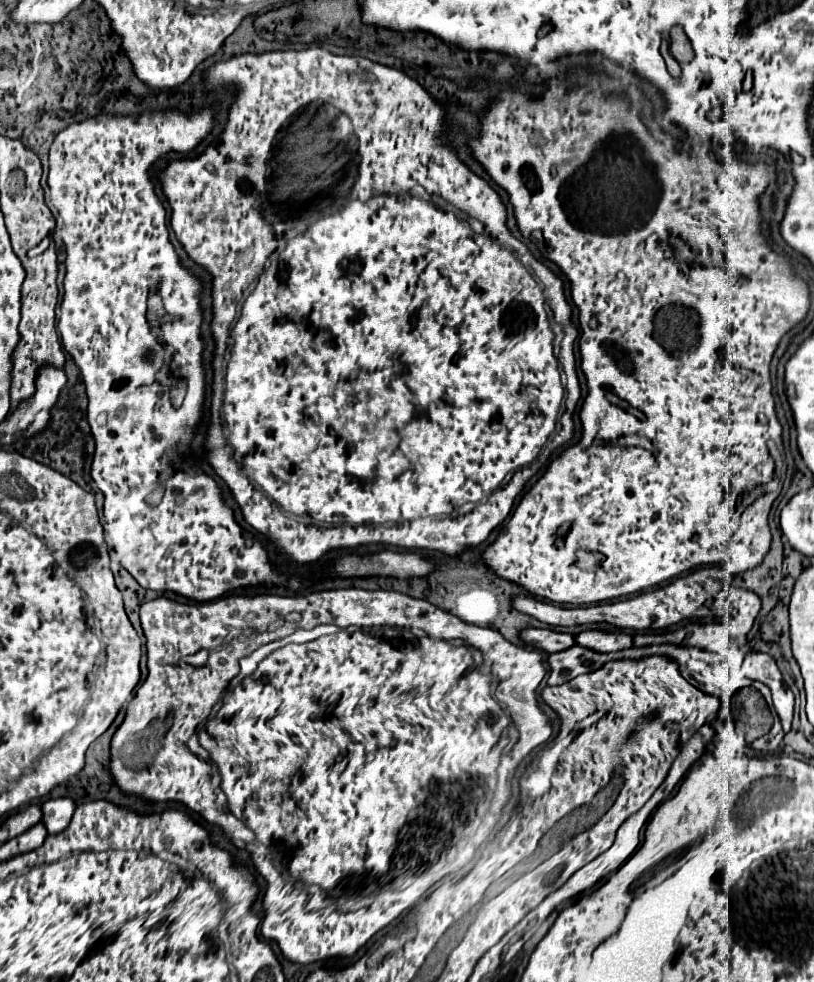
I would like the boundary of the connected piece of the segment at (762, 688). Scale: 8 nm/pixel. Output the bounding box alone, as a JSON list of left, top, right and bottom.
[749,681,780,721]

